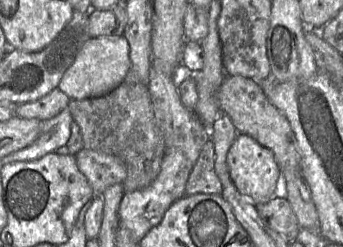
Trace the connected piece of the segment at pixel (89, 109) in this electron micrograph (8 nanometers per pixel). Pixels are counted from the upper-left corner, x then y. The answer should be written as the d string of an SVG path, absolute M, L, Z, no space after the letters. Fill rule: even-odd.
M132 68L123 82L111 92L99 97L71 99L67 109L80 128L83 149L113 155L124 162L127 168L123 182L125 192L143 189L153 182L161 168L165 144L148 85L138 78Z

